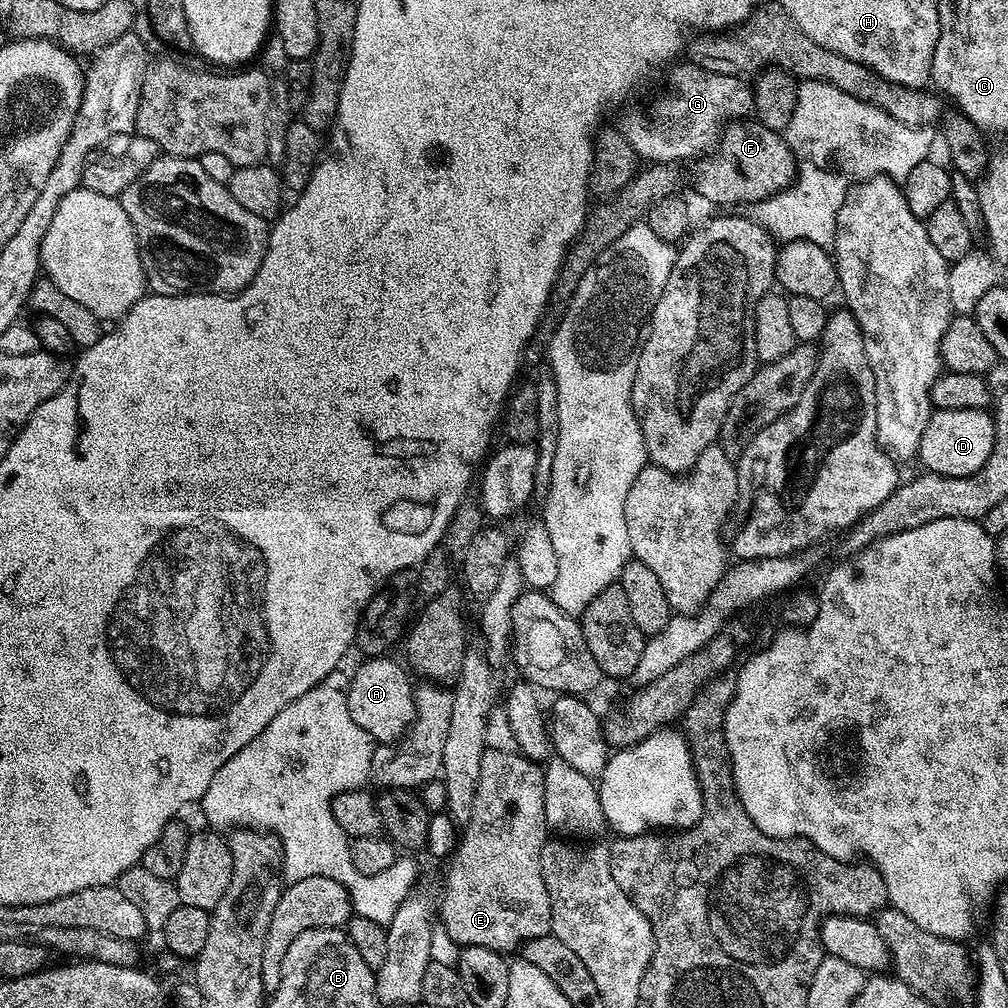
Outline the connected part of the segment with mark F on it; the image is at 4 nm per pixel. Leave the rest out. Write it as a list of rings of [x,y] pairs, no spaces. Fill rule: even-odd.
[[[745,118],[735,121],[724,129],[719,144],[703,158],[697,159],[696,173],[692,180],[696,183],[696,192],[704,200],[712,204],[749,204],[755,206],[761,200],[770,198],[774,194],[783,192],[794,183],[796,173],[796,156],[792,153],[791,146],[784,141],[781,133],[770,130],[755,118]]]

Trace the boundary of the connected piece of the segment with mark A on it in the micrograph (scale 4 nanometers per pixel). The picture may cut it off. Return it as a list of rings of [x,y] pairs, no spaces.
[[[387,655],[365,659],[365,664],[358,665],[348,681],[350,718],[354,718],[354,722],[380,744],[399,740],[416,716],[414,680],[408,677],[409,669],[403,663],[400,665],[398,661],[388,659]]]

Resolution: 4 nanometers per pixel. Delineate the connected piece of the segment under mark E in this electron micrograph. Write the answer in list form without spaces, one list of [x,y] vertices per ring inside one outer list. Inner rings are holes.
[[[485,747],[484,757],[480,763],[480,777],[476,783],[476,793],[472,803],[472,813],[459,837],[454,855],[451,857],[452,869],[449,870],[448,877],[444,880],[444,893],[441,894],[440,900],[438,896],[438,924],[442,931],[457,946],[484,946],[503,954],[511,954],[510,952],[514,951],[516,947],[517,951],[534,938],[549,935],[552,930],[552,911],[550,910],[550,896],[546,890],[546,882],[542,878],[542,846],[547,844],[549,839],[550,829],[546,822],[546,806],[544,805],[544,768],[537,761],[521,755],[519,751],[507,752]]]

